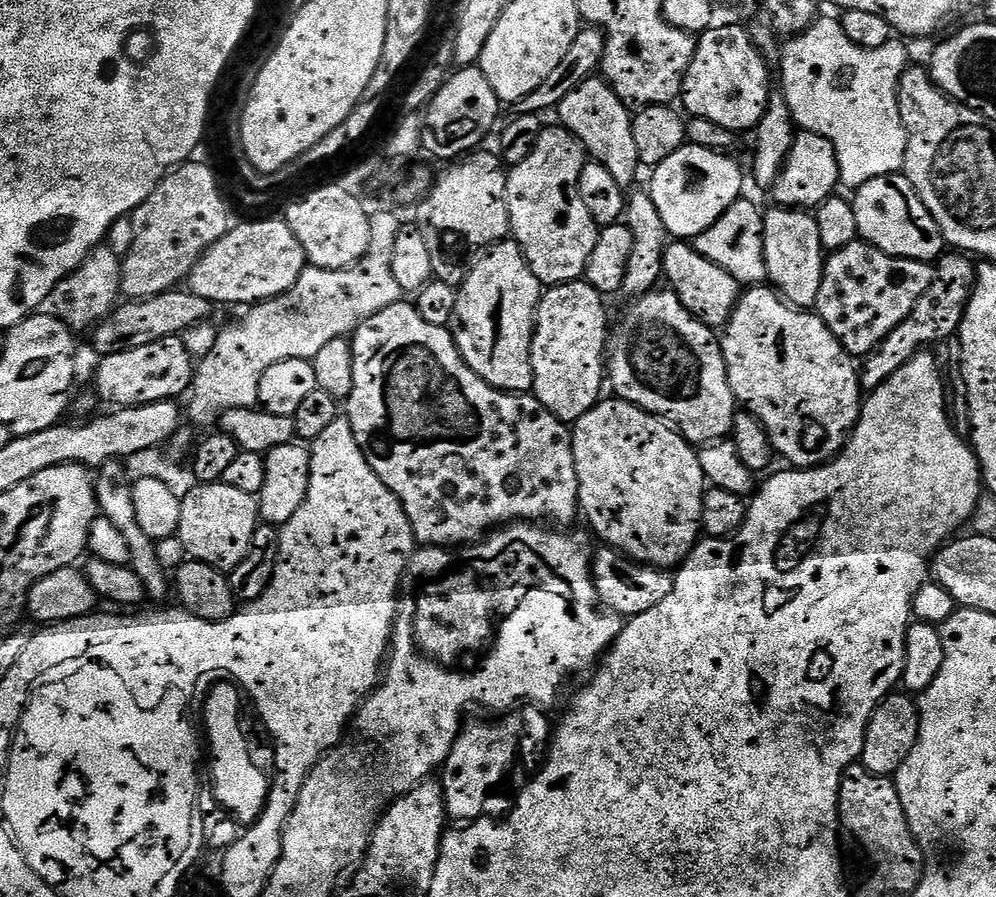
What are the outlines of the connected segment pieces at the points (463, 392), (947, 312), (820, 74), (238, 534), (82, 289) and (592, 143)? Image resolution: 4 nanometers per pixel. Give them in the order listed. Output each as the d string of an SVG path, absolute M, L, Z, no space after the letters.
M401 302L386 306L386 310L378 310L366 322L362 322L354 333L354 386L352 394L346 401L346 419L354 430L354 438L364 451L364 457L370 466L386 482L386 486L398 498L402 510L416 535L416 543L420 546L450 548L477 543L501 526L513 522L551 522L556 526L568 526L581 511L580 487L578 486L578 470L576 469L575 448L572 445L572 433L569 425L563 424L557 416L550 414L542 402L538 402L531 394L519 392L503 392L486 383L462 358L456 345L455 335L445 325L435 324L417 310L415 303Z
M964 254L948 255L941 255L935 265L934 282L930 290L918 300L918 306L890 332L875 350L868 353L859 369L861 389L871 390L882 386L882 382L886 382L886 378L890 378L898 370L902 370L902 366L906 366L910 358L931 349L931 344L940 344L943 340L950 339L951 336L953 339L959 333L960 324L964 321L964 311L968 309L968 303L976 285L976 264Z
M821 15L805 32L800 32L797 36L791 37L791 39L783 45L778 67L781 68L780 80L784 83L784 85L782 85L782 91L786 102L790 106L792 123L797 129L805 132L822 134L822 138L826 138L826 142L830 142L834 146L834 150L838 154L838 160L840 162L840 183L845 189L847 187L849 190L858 189L874 178L895 176L903 169L906 150L908 149L908 135L906 134L906 126L902 122L902 114L900 113L900 79L904 71L910 66L908 48L903 43L907 44L903 39L894 38L890 42L886 42L886 46L878 46L878 50L866 50L862 46L850 42L850 38L846 38L846 30L842 30L839 19L833 18L833 20L831 20L830 17Z
M217 482L214 484L197 483L188 493L183 493L180 501L180 530L182 546L186 546L189 560L197 560L221 570L231 570L246 558L252 545L252 539L261 523L260 506L257 497L246 494L242 490L234 490L234 486Z
M107 246L93 248L92 253L76 269L66 274L58 282L58 286L54 286L50 297L51 311L66 327L72 329L73 333L87 333L95 329L101 320L105 320L111 314L121 299L121 267L121 257L116 256L114 250Z
M593 78L582 82L578 90L570 90L570 94L562 98L558 115L559 123L578 137L585 153L595 163L606 166L606 170L613 172L622 186L628 186L628 183L642 172L634 143L633 113L618 98L618 94L614 94L607 80Z

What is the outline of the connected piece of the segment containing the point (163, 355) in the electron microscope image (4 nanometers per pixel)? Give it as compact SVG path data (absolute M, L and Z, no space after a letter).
M180 336L162 338L158 342L150 342L150 346L138 346L134 350L122 350L118 354L110 354L99 361L96 368L95 395L105 400L108 406L133 408L139 404L153 404L159 400L176 400L192 387L194 373L194 357L186 350Z

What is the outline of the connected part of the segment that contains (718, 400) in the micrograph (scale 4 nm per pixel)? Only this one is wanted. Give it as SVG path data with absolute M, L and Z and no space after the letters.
M653 290L639 297L636 312L641 316L636 333L625 344L620 344L610 352L606 372L610 377L610 388L617 397L639 408L645 408L653 416L659 416L681 432L693 446L715 444L733 435L738 415L736 395L728 381L728 367L724 361L724 349L717 333L700 319L671 290Z

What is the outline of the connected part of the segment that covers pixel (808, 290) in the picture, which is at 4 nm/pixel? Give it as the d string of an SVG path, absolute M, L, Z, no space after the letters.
M779 206L773 207L773 212L770 210L764 212L764 253L766 254L766 270L768 271L768 280L770 281L771 287L775 291L779 292L781 297L787 303L791 304L794 308L801 310L808 310L813 307L816 303L816 299L819 296L819 291L822 290L822 274L824 273L824 262L826 259L826 250L822 246L822 238L818 238L818 222L816 221L815 215L811 211L801 210L798 208L782 208Z

